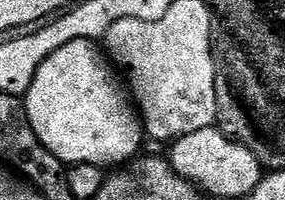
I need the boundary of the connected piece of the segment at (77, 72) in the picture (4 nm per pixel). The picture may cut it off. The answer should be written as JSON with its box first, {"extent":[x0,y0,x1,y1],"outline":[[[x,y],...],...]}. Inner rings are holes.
{"extent":[24,40,144,166],"outline":[[[93,40],[68,42],[68,46],[60,46],[60,50],[48,54],[48,58],[40,62],[40,70],[36,70],[32,78],[32,86],[26,91],[24,103],[26,116],[30,119],[36,138],[40,138],[42,145],[56,154],[63,165],[122,166],[133,161],[143,151],[144,129],[137,107],[119,73],[112,67],[103,49]]]}

